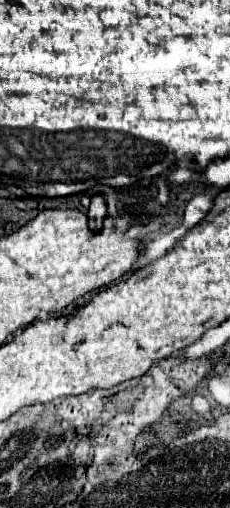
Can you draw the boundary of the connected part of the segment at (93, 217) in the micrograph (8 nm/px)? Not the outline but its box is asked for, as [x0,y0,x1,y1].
[87,195,107,231]

